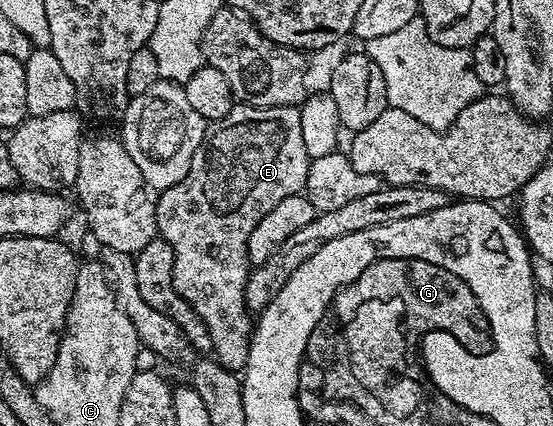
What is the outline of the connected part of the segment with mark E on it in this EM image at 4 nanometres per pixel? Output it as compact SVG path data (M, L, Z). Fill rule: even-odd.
M239 103L225 119L208 128L189 163L185 179L162 190L155 201L158 236L164 237L173 247L173 283L203 320L205 337L215 348L214 360L232 371L246 366L253 332L253 317L245 303L249 235L253 235L253 227L257 227L281 199L289 199L306 190L310 166L311 158L305 151L305 138L301 135L301 115L296 106L258 109Z

